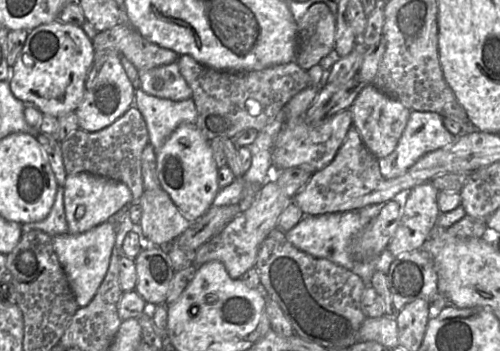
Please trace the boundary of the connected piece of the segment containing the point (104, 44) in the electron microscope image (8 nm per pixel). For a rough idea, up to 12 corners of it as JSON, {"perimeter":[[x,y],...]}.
{"perimeter":[[129,24],[98,32],[95,51],[116,51],[138,72],[170,64],[175,52]]}

